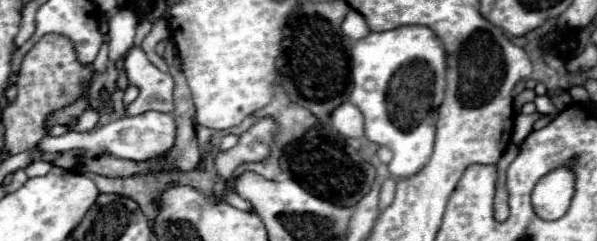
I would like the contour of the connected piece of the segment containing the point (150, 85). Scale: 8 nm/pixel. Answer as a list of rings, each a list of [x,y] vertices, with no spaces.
[[[133,46],[125,54],[125,72],[127,72],[129,84],[141,86],[139,98],[125,108],[127,116],[137,116],[147,110],[157,110],[157,112],[173,110],[175,82],[171,74],[163,74],[159,68],[155,68],[149,62],[141,46]]]

